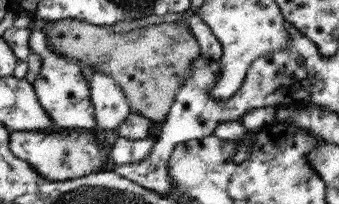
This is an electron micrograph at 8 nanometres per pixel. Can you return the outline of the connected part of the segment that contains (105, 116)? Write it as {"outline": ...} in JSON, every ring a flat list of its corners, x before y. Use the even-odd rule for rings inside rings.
{"outline":[[94,71,91,98,95,105,98,131,112,136,129,115,129,103,121,87,109,75]]}

